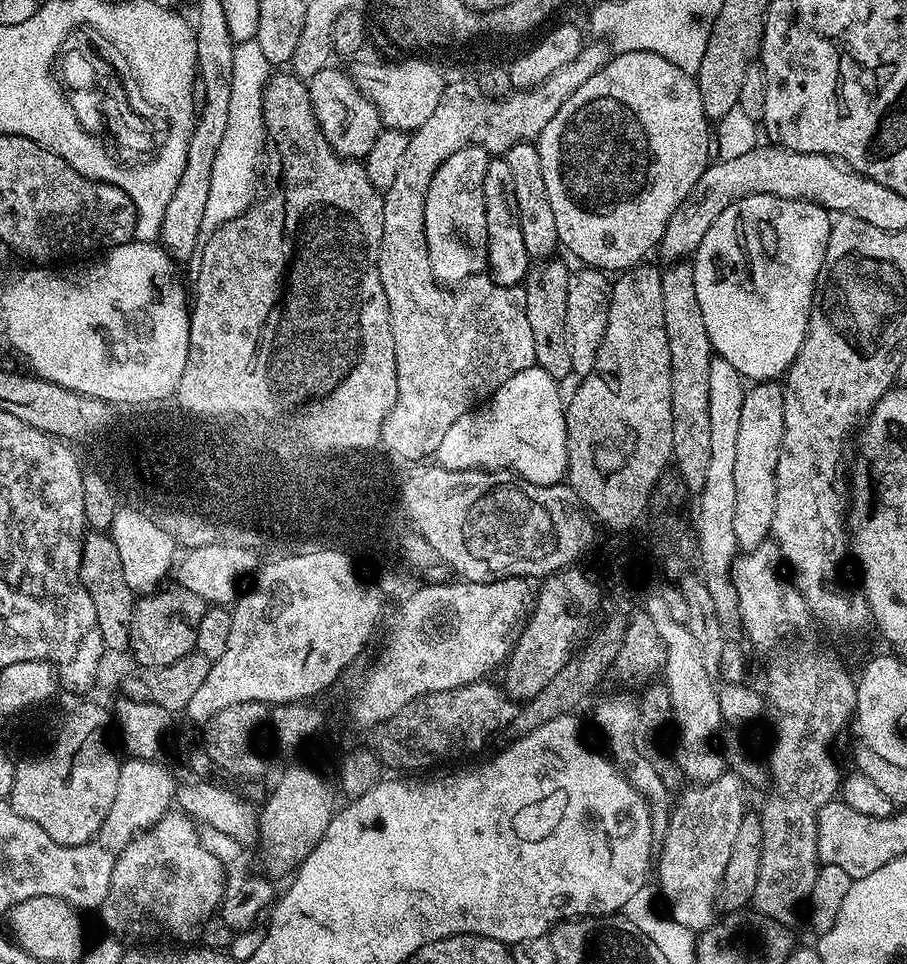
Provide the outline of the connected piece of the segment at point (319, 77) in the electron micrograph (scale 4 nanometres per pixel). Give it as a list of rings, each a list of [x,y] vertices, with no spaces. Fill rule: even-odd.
[[[335,66],[323,68],[306,83],[312,109],[326,142],[330,142],[332,149],[344,159],[363,161],[364,157],[370,154],[370,146],[374,146],[374,138],[378,138],[382,130],[378,110],[361,94],[345,69],[343,72]]]

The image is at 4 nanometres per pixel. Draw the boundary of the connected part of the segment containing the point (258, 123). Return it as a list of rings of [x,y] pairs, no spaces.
[[[242,40],[234,46],[230,122],[227,123],[226,137],[216,156],[213,184],[204,211],[205,225],[219,227],[247,211],[255,201],[260,156],[264,144],[266,146],[262,102],[264,88],[271,75],[272,65],[263,57],[262,48],[256,40]]]

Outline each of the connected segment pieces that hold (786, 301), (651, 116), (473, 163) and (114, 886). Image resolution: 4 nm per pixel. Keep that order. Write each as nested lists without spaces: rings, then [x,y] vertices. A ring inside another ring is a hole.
[[[747,196],[734,201],[718,218],[714,218],[714,226],[706,230],[706,238],[698,246],[691,261],[694,270],[694,290],[698,294],[698,306],[702,306],[702,322],[706,322],[706,334],[712,343],[712,351],[719,359],[730,362],[734,370],[748,382],[776,382],[787,373],[788,367],[794,362],[800,347],[808,339],[808,319],[812,309],[812,296],[816,293],[816,279],[822,270],[822,262],[826,254],[826,246],[830,238],[833,217],[827,208],[819,208],[805,200],[787,200],[777,196]]]
[[[621,52],[613,55],[608,64],[594,78],[589,78],[566,102],[562,102],[562,110],[546,122],[546,130],[542,130],[538,137],[538,147],[542,162],[542,175],[546,182],[546,193],[549,194],[551,209],[554,210],[555,225],[557,227],[557,238],[562,248],[573,252],[581,265],[589,269],[603,270],[608,274],[619,274],[629,268],[636,267],[645,259],[648,251],[659,245],[662,234],[678,206],[682,206],[684,199],[694,190],[698,178],[708,169],[710,157],[708,157],[708,146],[710,150],[710,121],[702,104],[700,87],[696,85],[695,79],[689,73],[678,70],[674,62],[662,58],[653,52]]]
[[[469,146],[450,154],[442,162],[437,179],[424,193],[424,241],[428,247],[428,261],[432,276],[441,285],[463,284],[472,276],[479,276],[488,266],[488,243],[486,242],[486,206],[482,186],[486,182],[486,166],[490,154],[483,146]]]
[[[169,810],[132,839],[117,856],[111,874],[111,890],[98,909],[109,933],[122,938],[124,935],[140,938],[199,935],[205,920],[223,901],[226,879],[221,857],[202,844],[195,827],[195,821],[187,814]]]

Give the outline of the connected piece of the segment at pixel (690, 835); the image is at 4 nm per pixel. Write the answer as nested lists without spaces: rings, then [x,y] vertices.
[[[726,770],[710,783],[695,783],[687,788],[677,797],[678,804],[675,803],[669,813],[667,830],[661,839],[663,842],[658,860],[658,882],[668,904],[667,913],[672,920],[693,932],[701,932],[710,927],[718,916],[719,884],[746,811],[742,794],[744,783],[739,776]]]

